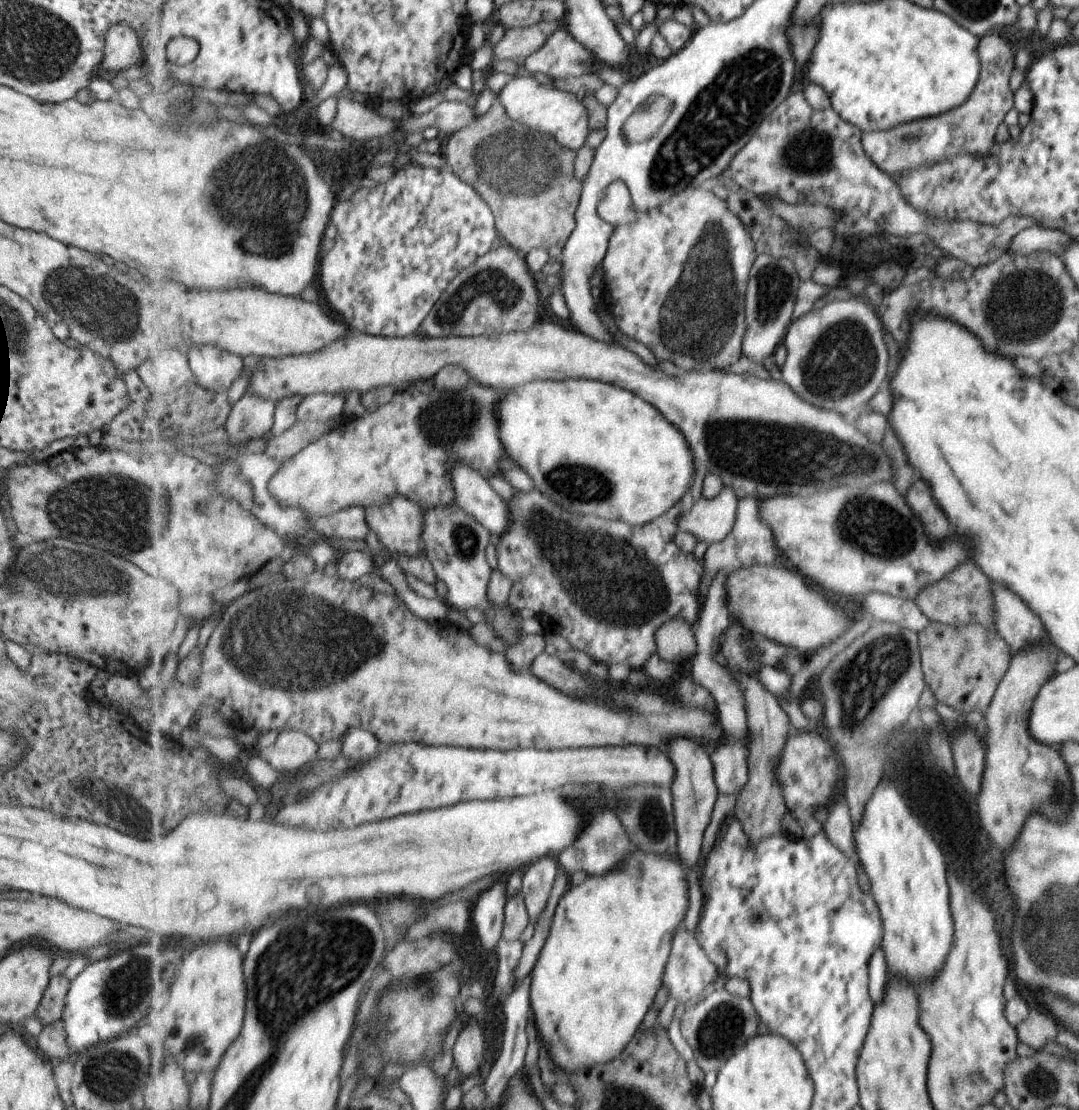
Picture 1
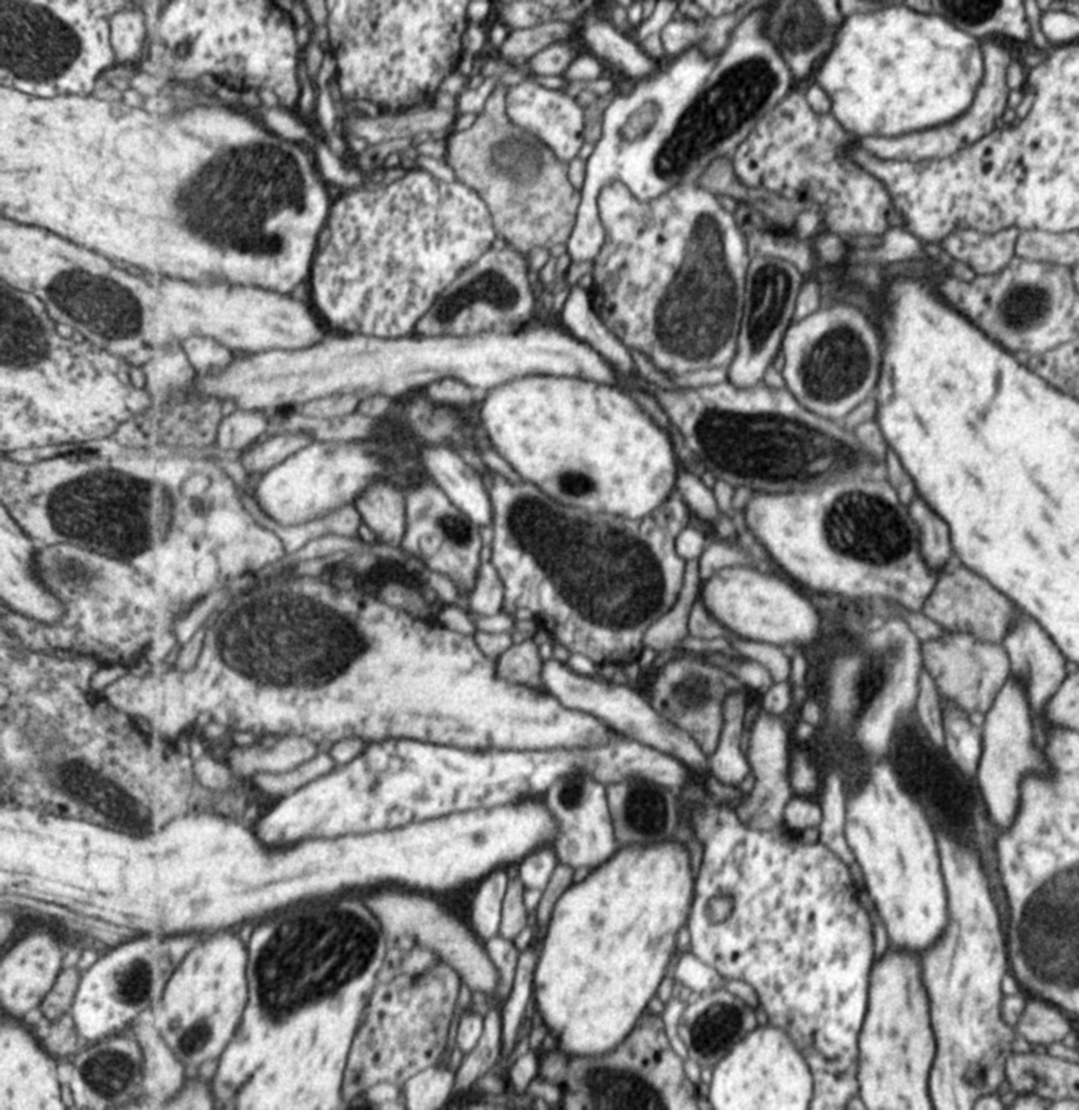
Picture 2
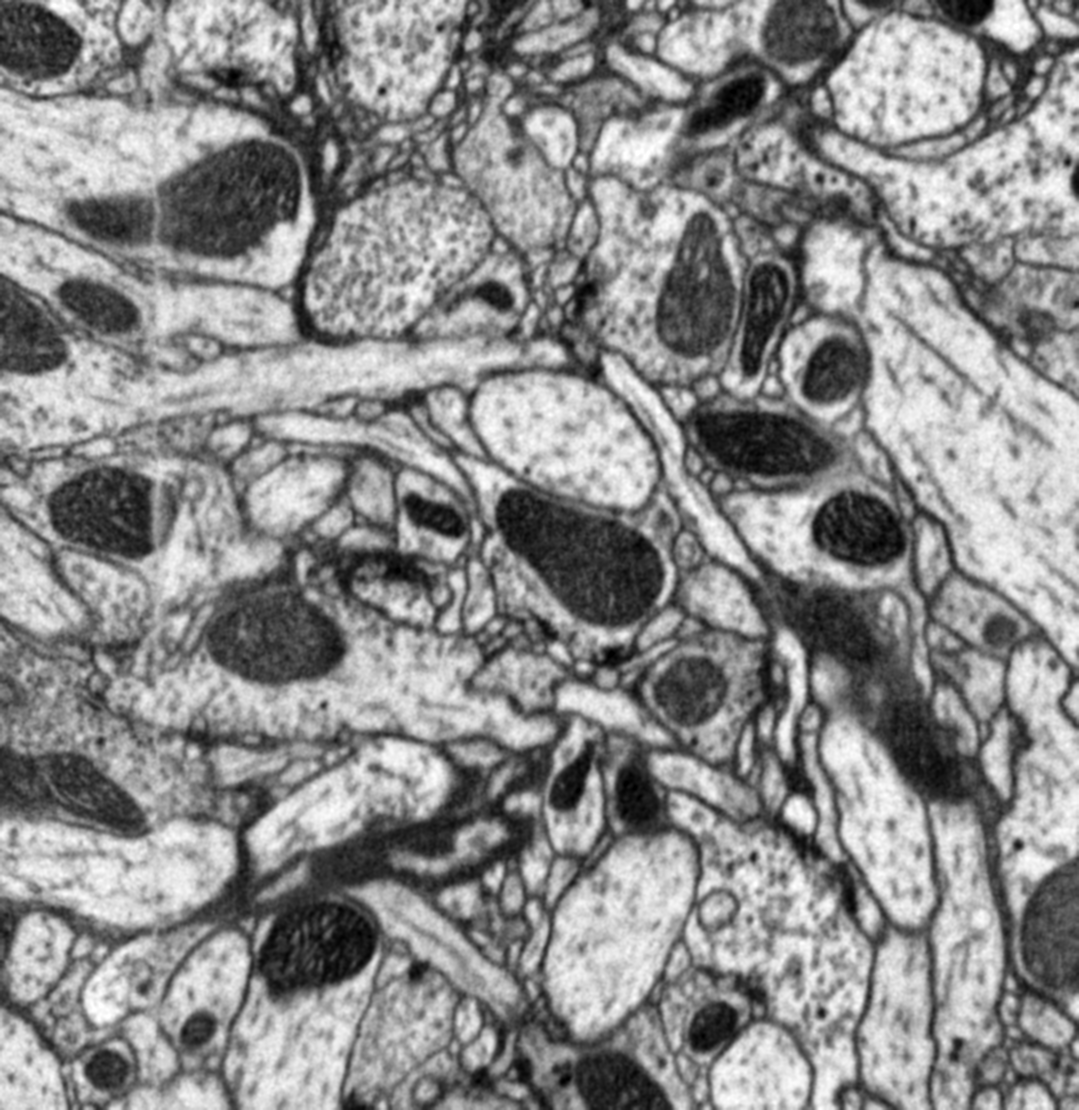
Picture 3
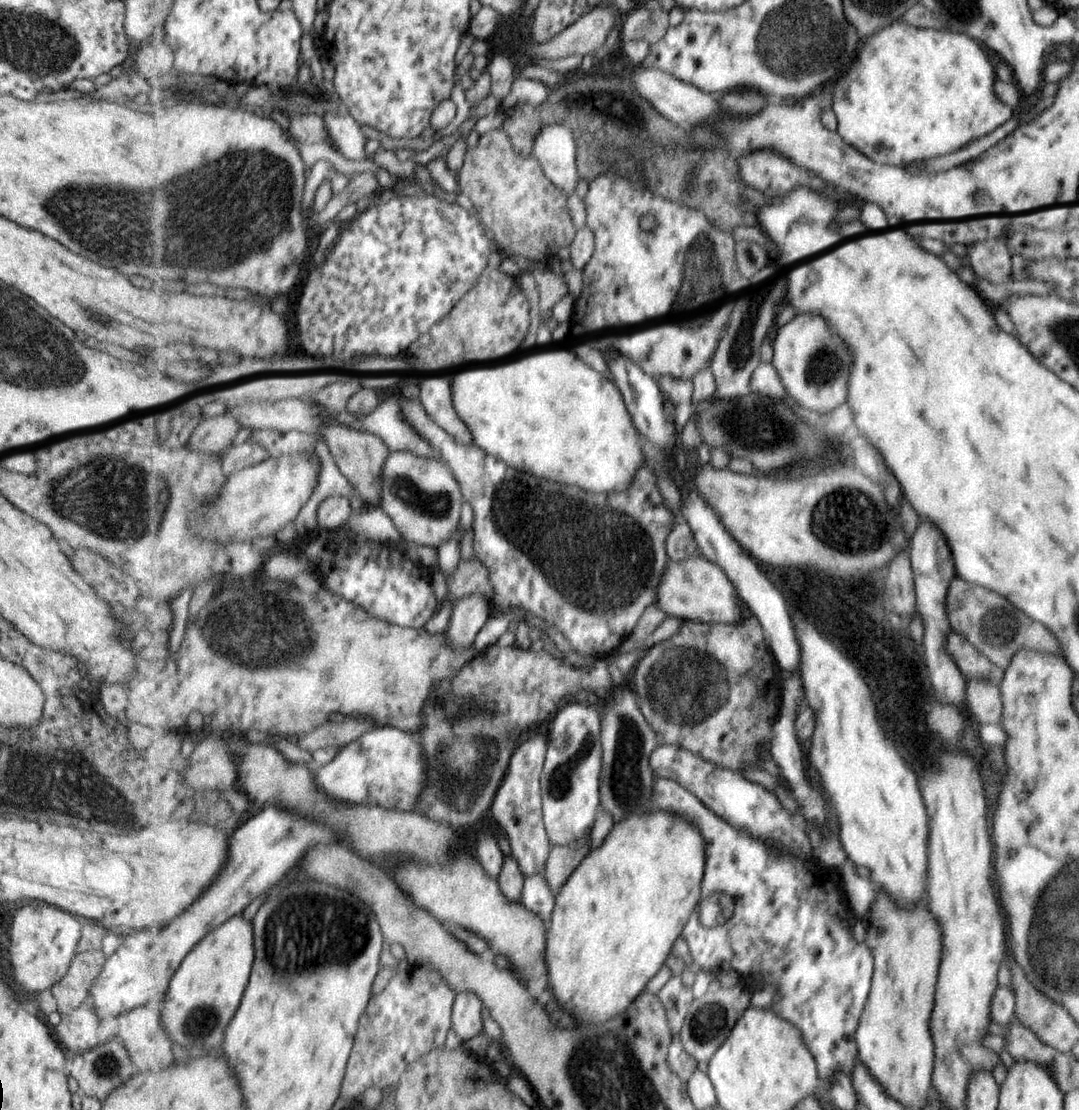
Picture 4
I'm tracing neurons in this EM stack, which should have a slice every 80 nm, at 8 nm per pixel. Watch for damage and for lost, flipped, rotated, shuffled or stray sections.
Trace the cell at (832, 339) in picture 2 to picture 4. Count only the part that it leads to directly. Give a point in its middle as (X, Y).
(815, 365)

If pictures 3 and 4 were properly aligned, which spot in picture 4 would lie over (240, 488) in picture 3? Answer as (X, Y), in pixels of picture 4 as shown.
(237, 476)

